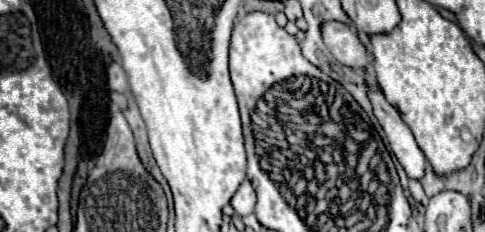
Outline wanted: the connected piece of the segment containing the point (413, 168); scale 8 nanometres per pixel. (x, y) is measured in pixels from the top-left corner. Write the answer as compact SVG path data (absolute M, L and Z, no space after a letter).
M366 80L366 86L368 86L368 98L372 102L374 114L386 132L386 138L388 138L388 144L390 144L394 156L398 158L398 162L402 164L402 168L406 170L406 174L410 178L422 178L426 158L424 158L422 150L418 148L412 130L402 120L400 112L384 98L384 94L380 92L380 88L376 84Z

